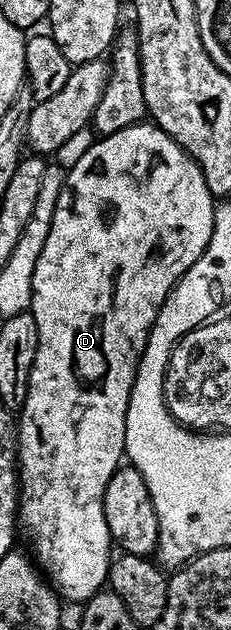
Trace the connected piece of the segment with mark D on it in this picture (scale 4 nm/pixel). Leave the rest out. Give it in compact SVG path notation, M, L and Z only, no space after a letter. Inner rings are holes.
M139 122L132 126L128 126L124 130L116 130L116 134L112 134L111 136L95 139L91 148L84 151L84 156L80 158L80 162L77 162L76 165L72 166L65 173L65 180L62 189L59 192L59 198L56 199L55 210L52 214L51 229L46 232L43 249L40 250L40 258L36 258L36 270L32 274L32 290L34 291L34 296L30 299L28 310L34 315L34 321L38 327L38 349L36 350L36 358L32 362L28 394L24 398L24 406L16 416L16 435L18 437L18 487L20 489L18 515L16 520L20 525L21 531L23 528L23 530L30 535L31 542L34 543L34 552L32 551L32 556L36 561L37 567L41 569L45 579L49 581L54 591L58 593L63 601L79 600L79 602L85 602L91 600L95 594L103 591L104 585L107 583L110 575L110 565L112 563L112 555L110 556L112 541L110 539L110 531L108 530L108 522L104 522L104 490L108 486L108 478L112 478L112 474L120 467L124 460L124 453L126 451L126 415L128 414L128 402L130 401L130 395L132 394L132 386L134 385L134 379L138 373L138 363L142 360L142 355L146 349L146 343L150 337L152 326L156 322L156 318L160 314L164 302L170 297L170 291L177 286L180 277L193 266L196 262L196 258L200 258L200 254L204 254L204 250L212 238L215 207L215 197L211 196L208 186L204 182L204 174L200 170L200 166L172 139L172 137L168 134L164 134L164 130L160 130L157 124L153 122Z

